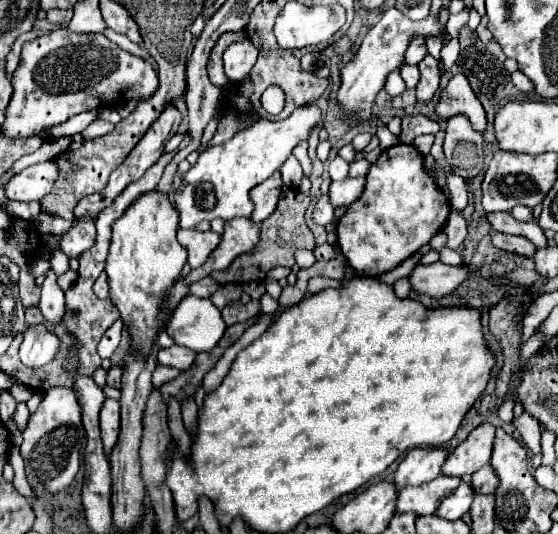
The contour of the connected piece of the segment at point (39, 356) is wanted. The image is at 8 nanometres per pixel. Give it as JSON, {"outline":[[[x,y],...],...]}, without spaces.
{"outline":[[[27,325],[21,343],[21,361],[29,367],[43,367],[53,361],[61,341],[45,329],[45,325]]]}

